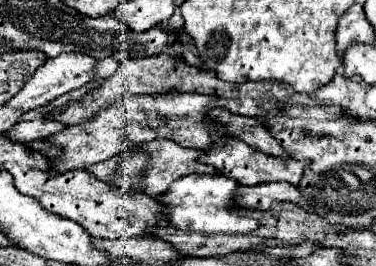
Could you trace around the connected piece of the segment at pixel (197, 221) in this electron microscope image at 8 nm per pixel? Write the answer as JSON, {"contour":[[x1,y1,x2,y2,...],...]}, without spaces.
{"contour":[[187,175,177,179,167,193,159,199,167,205,165,217,175,229,189,229,201,233,255,233,261,223,257,219,239,215,239,207,233,203,241,185,237,181,217,175]]}

